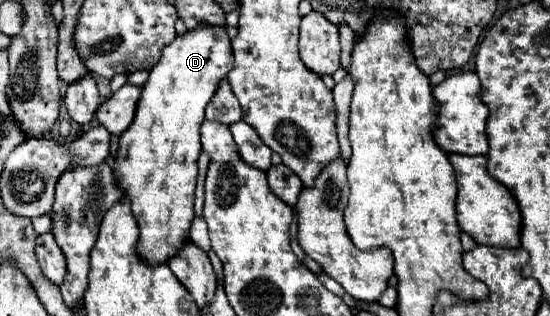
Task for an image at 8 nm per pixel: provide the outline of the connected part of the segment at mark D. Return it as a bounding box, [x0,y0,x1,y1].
[115,27,233,263]

